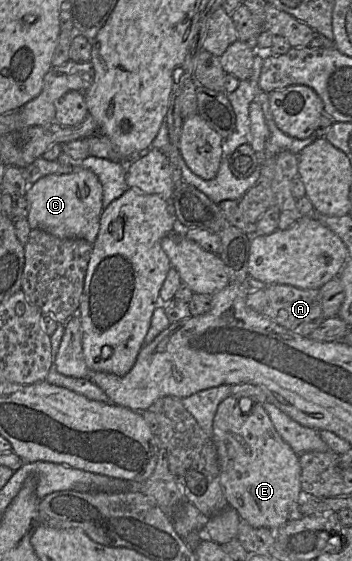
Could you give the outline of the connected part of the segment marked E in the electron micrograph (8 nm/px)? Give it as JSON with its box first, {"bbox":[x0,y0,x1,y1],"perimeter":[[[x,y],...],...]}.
{"bbox":[213,395,304,531],"perimeter":[[[233,395],[224,399],[213,420],[220,483],[227,507],[235,509],[242,521],[275,531],[294,517],[296,505],[304,498],[299,455],[278,434],[262,403],[253,402],[250,411],[243,413],[239,399]]]}

